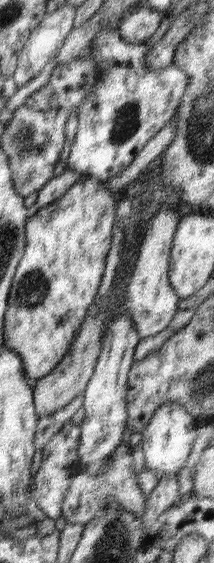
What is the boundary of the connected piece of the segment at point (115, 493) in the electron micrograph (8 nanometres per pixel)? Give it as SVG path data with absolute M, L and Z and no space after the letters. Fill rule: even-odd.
M121 441L119 446L113 450L111 454L111 464L105 468L103 474L87 474L81 472L74 479L69 487L67 496L63 499L61 505L61 516L65 518L67 523L86 524L99 514L99 511L111 503L117 501L128 512L133 512L140 518L145 515L145 501L147 497L143 494L138 483L138 475L135 474L132 460L133 449L129 442Z

